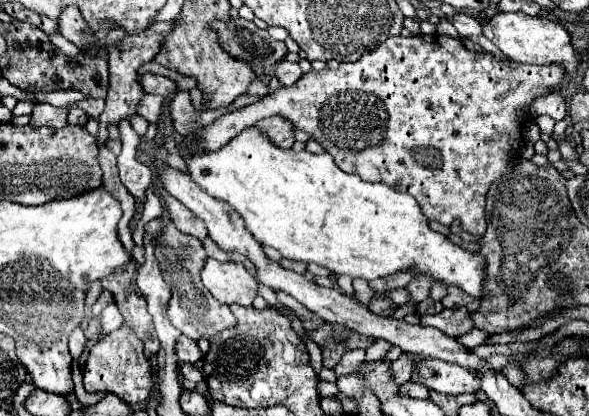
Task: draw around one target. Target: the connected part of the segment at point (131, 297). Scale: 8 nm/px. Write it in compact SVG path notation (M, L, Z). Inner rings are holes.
M130 261L112 275L104 277L102 287L114 295L118 311L124 317L124 325L128 325L136 333L136 337L142 339L146 357L152 357L158 353L158 337L152 325L152 315L146 311L146 299L136 291L132 283L134 273L136 263Z

